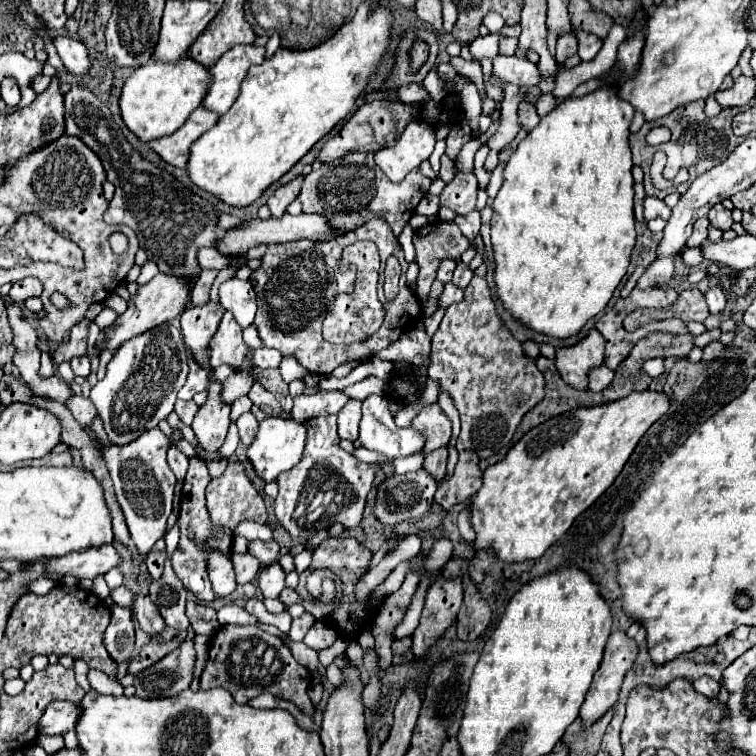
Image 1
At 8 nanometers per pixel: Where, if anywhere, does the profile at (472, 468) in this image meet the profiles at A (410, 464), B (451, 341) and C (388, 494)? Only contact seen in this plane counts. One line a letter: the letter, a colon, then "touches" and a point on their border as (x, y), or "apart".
A: apart
B: touches (471, 451)
C: touches (434, 494)

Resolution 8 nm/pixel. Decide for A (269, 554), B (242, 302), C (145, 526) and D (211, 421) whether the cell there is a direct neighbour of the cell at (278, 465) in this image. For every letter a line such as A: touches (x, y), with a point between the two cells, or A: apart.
A: apart
B: apart
C: apart
D: apart

